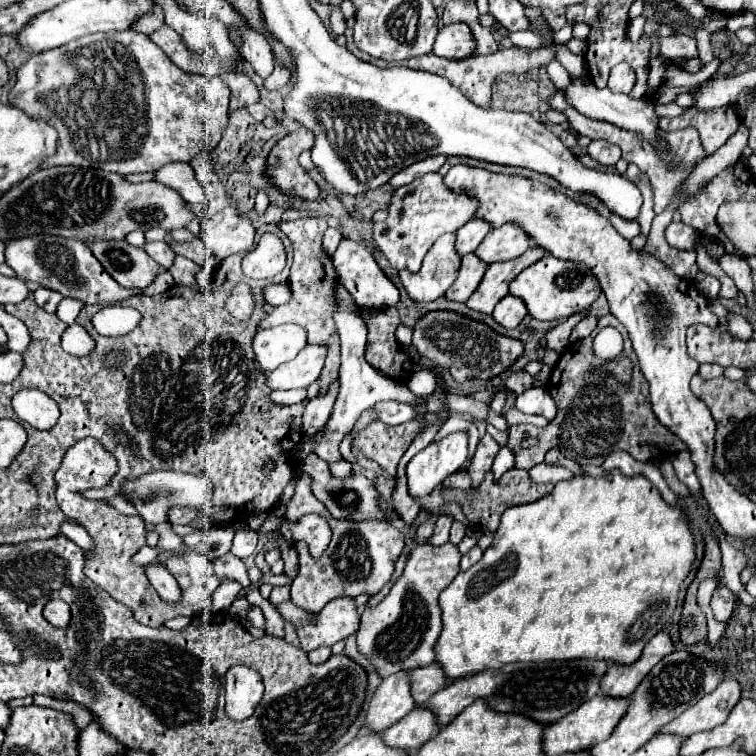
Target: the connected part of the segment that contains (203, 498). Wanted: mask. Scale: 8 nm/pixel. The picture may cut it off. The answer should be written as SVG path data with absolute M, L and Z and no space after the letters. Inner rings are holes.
M156 471L142 475L138 479L126 481L124 485L126 499L132 501L140 513L140 517L146 523L162 523L166 521L166 511L172 505L182 505L182 507L192 507L192 509L206 509L206 523L202 525L198 521L198 529L208 529L210 527L210 507L212 507L212 485L208 479L198 477L198 475L188 475L188 473L176 473L176 471Z

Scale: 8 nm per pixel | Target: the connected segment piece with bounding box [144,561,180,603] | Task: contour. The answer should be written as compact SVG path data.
M150 563L144 567L146 571L146 577L148 581L152 583L152 587L158 591L158 595L164 599L164 601L178 601L180 599L180 587L174 579L174 575L162 565L162 563Z

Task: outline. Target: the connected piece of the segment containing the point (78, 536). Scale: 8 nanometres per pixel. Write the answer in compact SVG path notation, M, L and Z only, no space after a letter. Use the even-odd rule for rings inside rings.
M66 523L66 525L62 527L62 533L64 533L68 539L72 539L76 545L80 545L86 553L92 553L92 551L96 549L96 547L94 547L92 537L86 533L86 529L84 529L84 527L76 527L76 525Z

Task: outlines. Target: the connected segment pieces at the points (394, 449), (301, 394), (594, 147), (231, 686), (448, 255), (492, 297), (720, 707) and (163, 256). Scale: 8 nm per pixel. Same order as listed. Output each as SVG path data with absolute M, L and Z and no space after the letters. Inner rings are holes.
M374 419L364 429L356 431L354 445L368 459L376 461L382 469L386 469L392 477L396 477L396 469L400 457L406 453L410 443L424 427L421 421L409 421L390 427Z
M288 389L288 391L272 391L270 399L274 403L282 403L282 405L292 405L298 401L304 401L306 397L306 389Z
M598 139L588 145L588 155L592 155L592 159L602 165L614 165L620 159L620 147L612 145L604 139Z
M244 665L230 667L226 673L226 715L232 721L244 721L252 717L262 699L260 675Z
M442 235L432 249L426 253L422 269L418 273L400 271L400 279L410 299L434 301L446 293L446 289L456 281L456 271L460 269L460 255L454 249L456 235Z
M532 245L528 251L524 251L524 255L512 259L512 261L504 261L504 263L492 263L486 269L486 275L480 283L480 287L474 291L474 295L466 301L466 305L474 311L486 313L490 315L494 305L508 295L508 283L526 267L530 267L532 263L540 261L542 255L546 255L546 251L542 247Z
M726 677L712 693L704 695L696 705L686 709L680 717L670 721L662 727L662 733L678 733L678 735L692 735L698 731L714 729L722 725L732 707L742 699L742 687L734 677Z
M154 241L154 243L146 243L144 251L156 261L160 263L164 269L168 269L176 257L176 253L172 251L172 247L166 241Z

